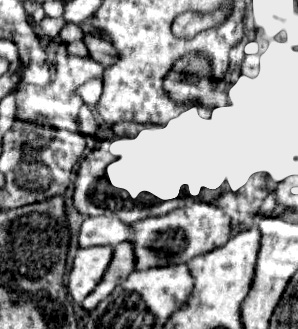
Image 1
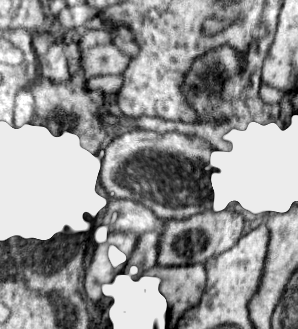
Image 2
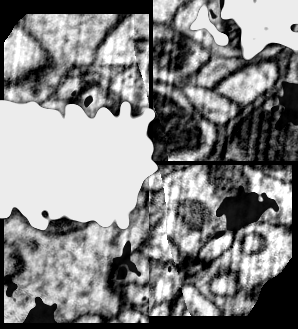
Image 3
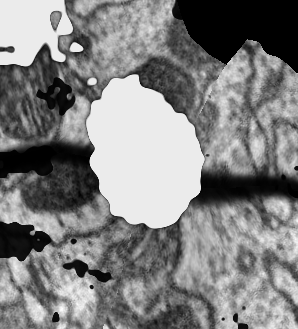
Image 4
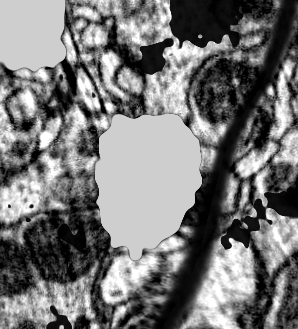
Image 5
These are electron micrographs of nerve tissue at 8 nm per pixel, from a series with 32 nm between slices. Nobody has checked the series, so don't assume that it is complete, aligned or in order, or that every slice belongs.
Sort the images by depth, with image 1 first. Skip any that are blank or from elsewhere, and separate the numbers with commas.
1, 2, 3, 5, 4

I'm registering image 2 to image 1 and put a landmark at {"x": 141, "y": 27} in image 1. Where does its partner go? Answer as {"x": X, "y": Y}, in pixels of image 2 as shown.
{"x": 168, "y": 26}

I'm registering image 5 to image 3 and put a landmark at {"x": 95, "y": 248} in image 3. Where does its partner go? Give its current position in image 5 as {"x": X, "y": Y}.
{"x": 172, "y": 73}

